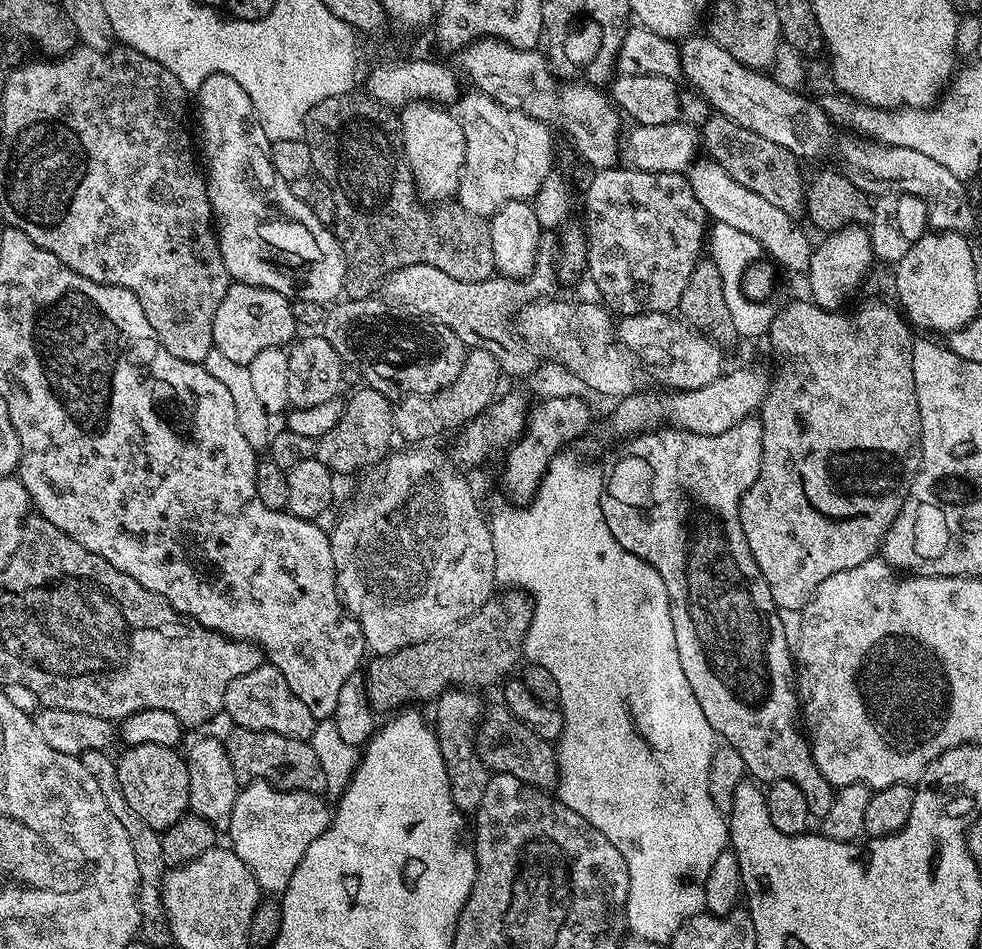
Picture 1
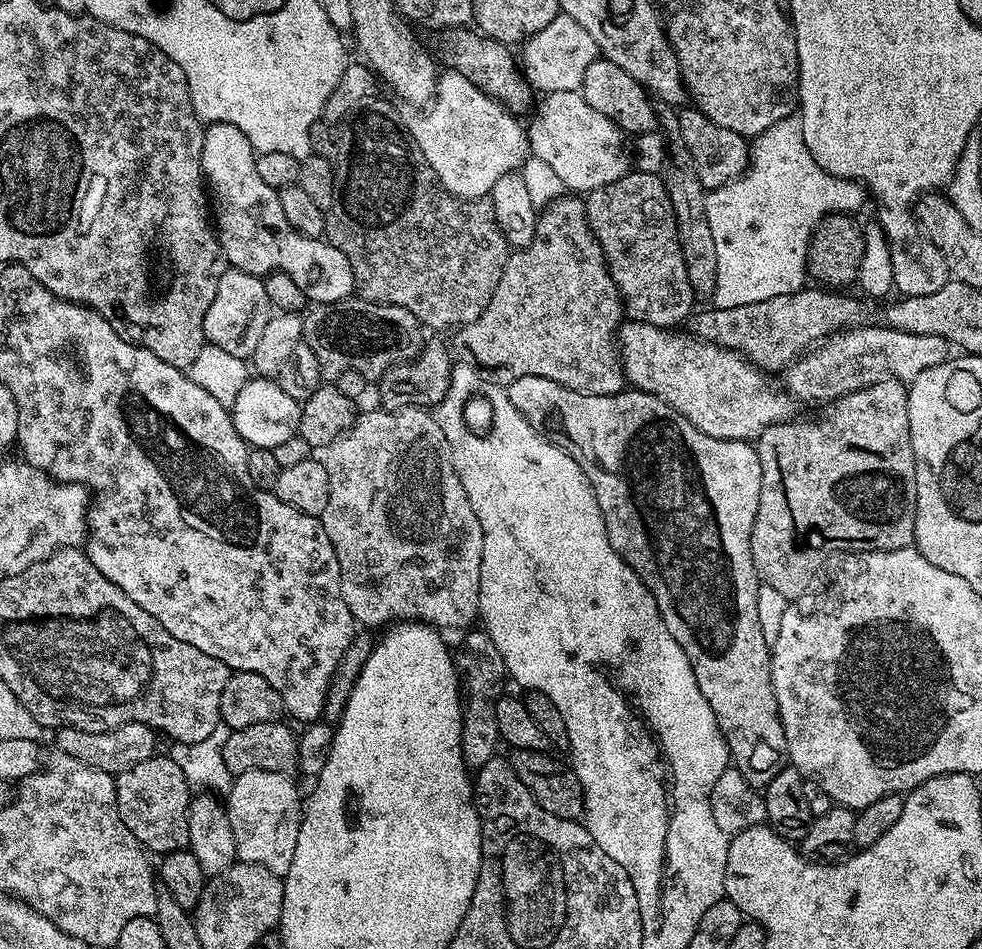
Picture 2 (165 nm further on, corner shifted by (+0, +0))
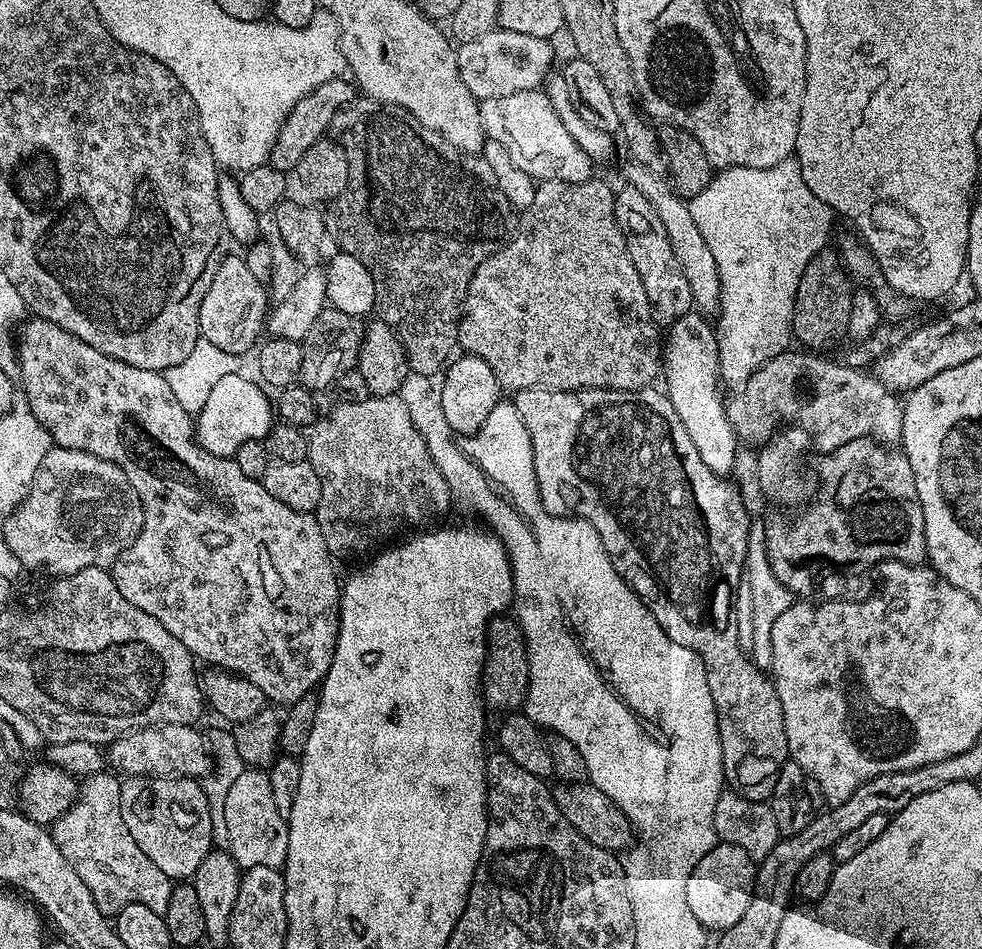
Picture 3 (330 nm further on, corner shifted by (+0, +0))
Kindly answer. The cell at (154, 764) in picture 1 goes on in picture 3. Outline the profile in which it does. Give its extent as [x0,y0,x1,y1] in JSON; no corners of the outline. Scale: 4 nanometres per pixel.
[120,776,214,882]

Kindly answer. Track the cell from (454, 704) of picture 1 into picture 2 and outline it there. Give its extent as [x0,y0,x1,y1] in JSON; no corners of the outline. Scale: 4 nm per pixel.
[454,630,506,770]

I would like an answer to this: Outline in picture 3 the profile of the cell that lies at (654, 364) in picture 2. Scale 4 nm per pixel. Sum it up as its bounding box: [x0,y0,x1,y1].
[726,350,904,454]

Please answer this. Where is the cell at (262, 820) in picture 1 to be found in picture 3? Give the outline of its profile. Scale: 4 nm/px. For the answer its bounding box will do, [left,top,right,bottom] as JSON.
[225,770,288,870]

